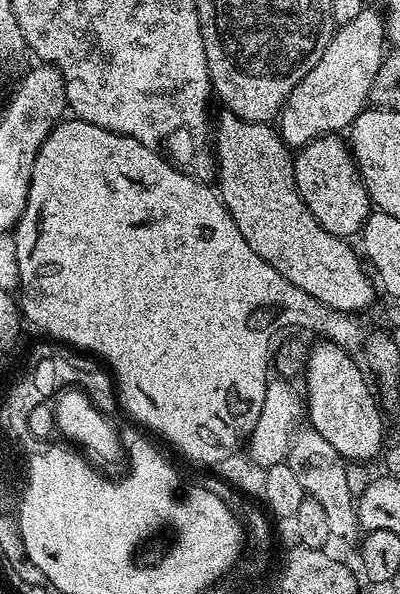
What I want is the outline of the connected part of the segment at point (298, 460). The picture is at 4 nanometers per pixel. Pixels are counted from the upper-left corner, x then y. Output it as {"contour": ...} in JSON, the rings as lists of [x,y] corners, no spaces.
{"contour":[[[311,429],[302,430],[293,434],[286,458],[290,469],[294,469],[294,477],[298,477],[298,485],[302,485],[307,498],[322,504],[333,540],[352,539],[356,534],[359,536],[362,528],[356,516],[354,498],[346,485],[348,463],[340,456],[338,449],[334,449],[334,445],[330,445],[330,441],[322,437],[322,433]]]}

